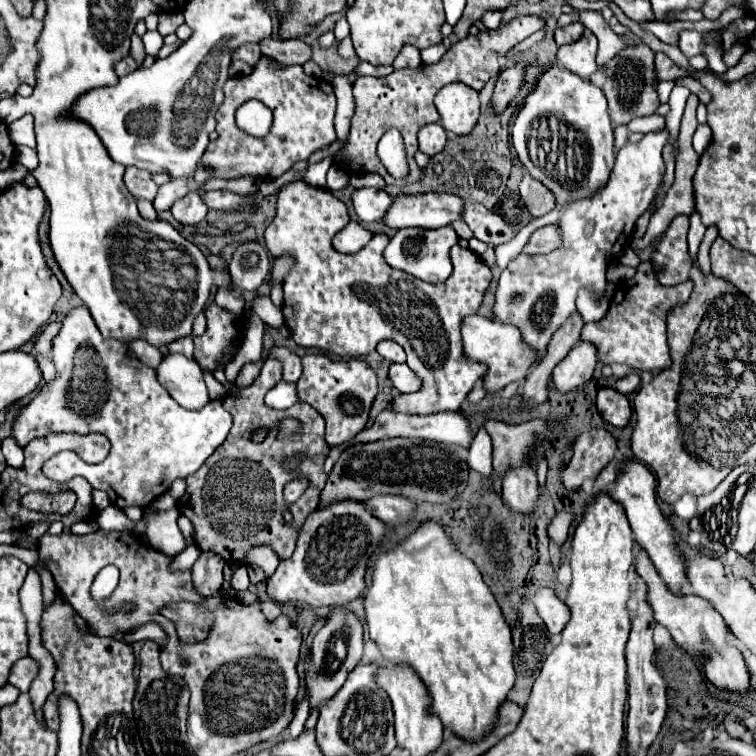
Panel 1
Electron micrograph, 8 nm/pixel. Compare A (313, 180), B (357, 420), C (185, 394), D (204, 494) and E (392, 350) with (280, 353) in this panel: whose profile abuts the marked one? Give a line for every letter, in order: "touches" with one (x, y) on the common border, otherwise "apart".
A: apart
B: touches (300, 369)
C: apart
D: touches (279, 362)
E: apart

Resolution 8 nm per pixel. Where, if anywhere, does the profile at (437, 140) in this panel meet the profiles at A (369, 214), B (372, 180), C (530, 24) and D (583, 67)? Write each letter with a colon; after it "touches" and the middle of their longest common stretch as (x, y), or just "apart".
A: apart
B: apart
C: touches (419, 131)
D: apart

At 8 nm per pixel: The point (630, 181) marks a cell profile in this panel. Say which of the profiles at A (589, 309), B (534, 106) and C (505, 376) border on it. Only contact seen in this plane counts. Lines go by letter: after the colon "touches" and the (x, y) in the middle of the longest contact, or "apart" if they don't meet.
A: touches (590, 291)
B: touches (600, 188)
C: touches (520, 334)

